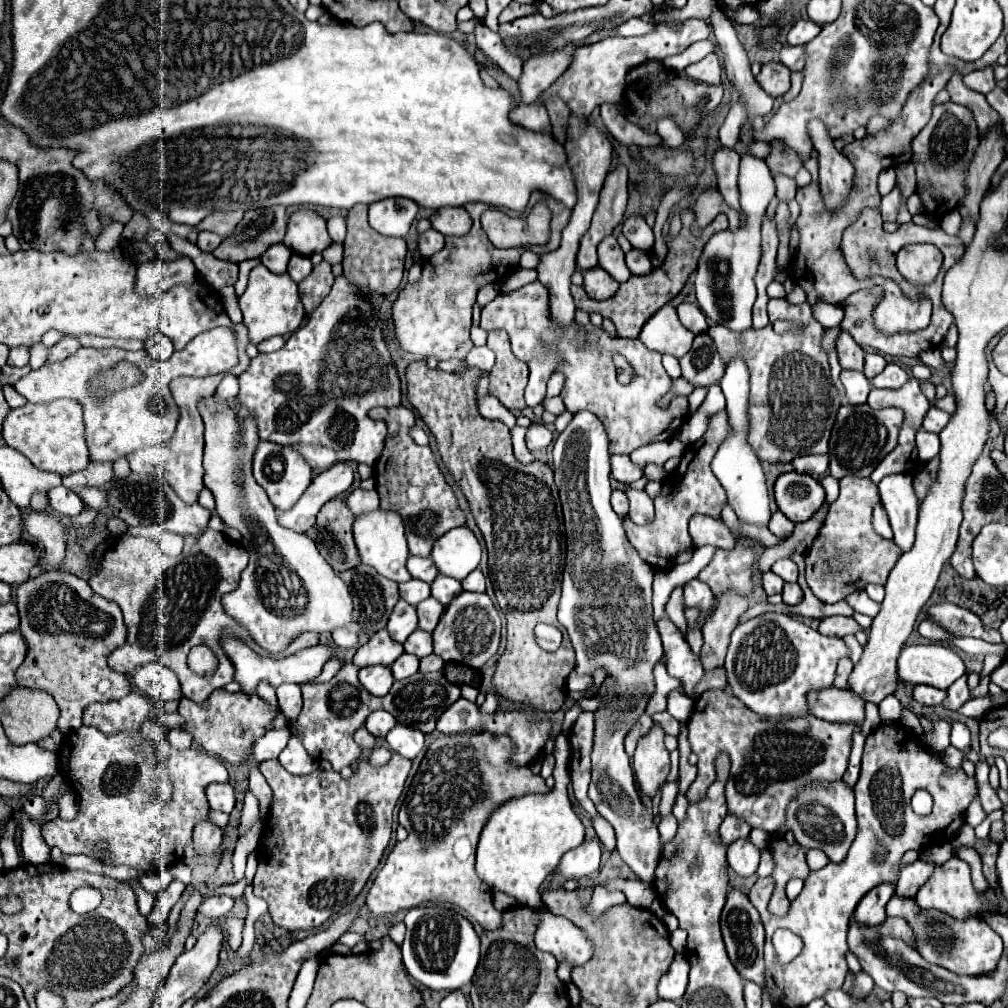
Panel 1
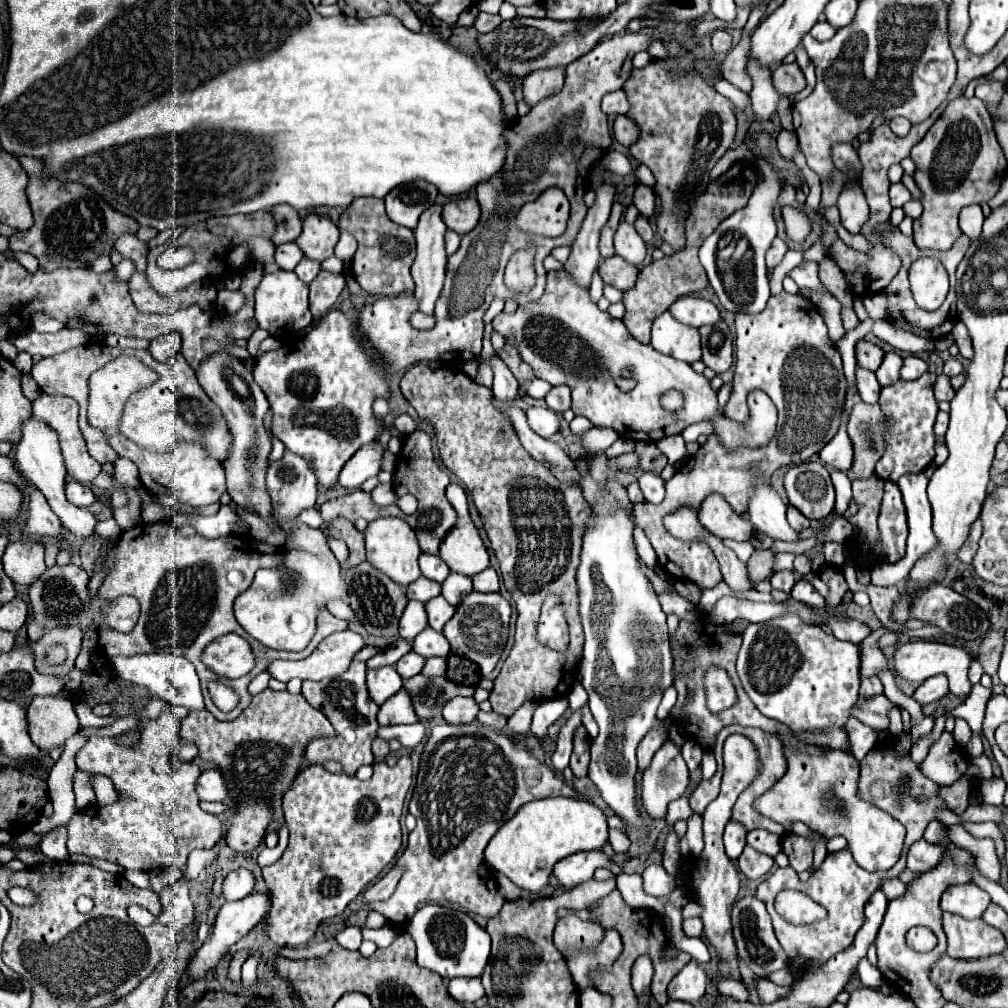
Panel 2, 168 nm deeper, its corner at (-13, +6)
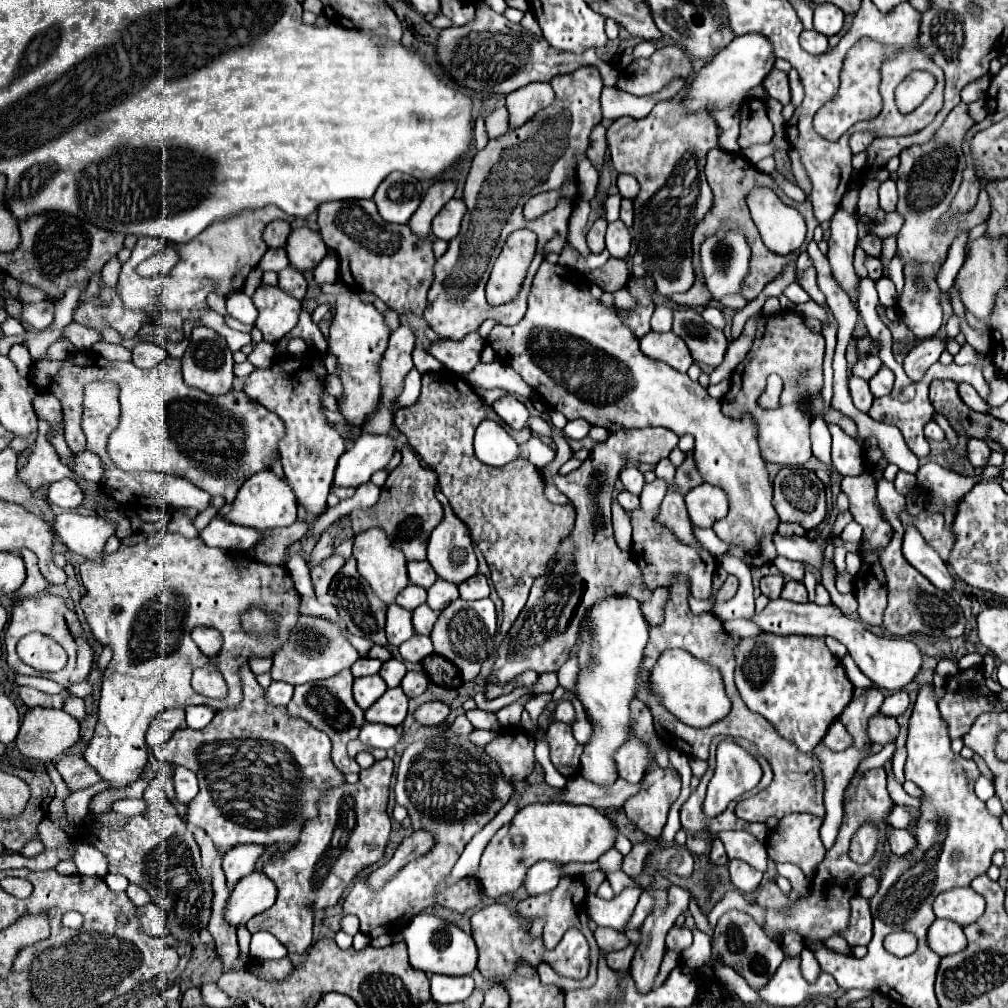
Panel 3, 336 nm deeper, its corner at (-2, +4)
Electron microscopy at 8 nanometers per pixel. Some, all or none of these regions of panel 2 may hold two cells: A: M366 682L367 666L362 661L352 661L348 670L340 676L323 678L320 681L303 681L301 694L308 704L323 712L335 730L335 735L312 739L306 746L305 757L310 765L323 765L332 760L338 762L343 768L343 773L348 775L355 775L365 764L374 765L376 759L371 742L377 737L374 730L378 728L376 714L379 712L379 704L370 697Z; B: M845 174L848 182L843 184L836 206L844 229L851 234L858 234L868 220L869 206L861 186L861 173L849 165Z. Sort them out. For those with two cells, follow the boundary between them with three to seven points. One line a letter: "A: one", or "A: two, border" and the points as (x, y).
A: one
B: one

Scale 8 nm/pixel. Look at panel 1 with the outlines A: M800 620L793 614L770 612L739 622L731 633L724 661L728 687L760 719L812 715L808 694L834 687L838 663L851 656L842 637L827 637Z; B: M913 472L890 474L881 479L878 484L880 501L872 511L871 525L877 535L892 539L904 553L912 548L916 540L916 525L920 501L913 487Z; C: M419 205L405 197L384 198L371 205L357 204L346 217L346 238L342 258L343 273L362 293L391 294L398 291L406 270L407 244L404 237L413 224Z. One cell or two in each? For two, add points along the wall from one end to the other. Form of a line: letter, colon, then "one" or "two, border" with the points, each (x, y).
A: one
B: two, border (880, 501), (889, 520), (893, 534), (892, 538)
C: two, border (368, 205), (367, 223), (374, 230), (383, 235), (403, 237)

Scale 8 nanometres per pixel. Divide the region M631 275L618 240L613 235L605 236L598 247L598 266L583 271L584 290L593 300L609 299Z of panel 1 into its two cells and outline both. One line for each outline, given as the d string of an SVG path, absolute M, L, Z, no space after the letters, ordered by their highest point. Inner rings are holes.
M605 236L598 247L598 265L617 282L626 282L632 275L626 264L626 253L615 236Z
M599 265L583 271L584 290L589 298L602 301L611 298L620 288L620 282L614 280L611 275Z

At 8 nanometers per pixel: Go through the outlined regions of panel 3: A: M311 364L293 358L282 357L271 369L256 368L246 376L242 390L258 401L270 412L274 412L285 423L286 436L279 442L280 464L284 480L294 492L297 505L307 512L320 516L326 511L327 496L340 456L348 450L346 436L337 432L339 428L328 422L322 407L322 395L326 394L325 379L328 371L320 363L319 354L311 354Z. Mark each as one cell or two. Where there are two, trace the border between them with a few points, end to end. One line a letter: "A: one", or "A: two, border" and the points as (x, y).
A: one

